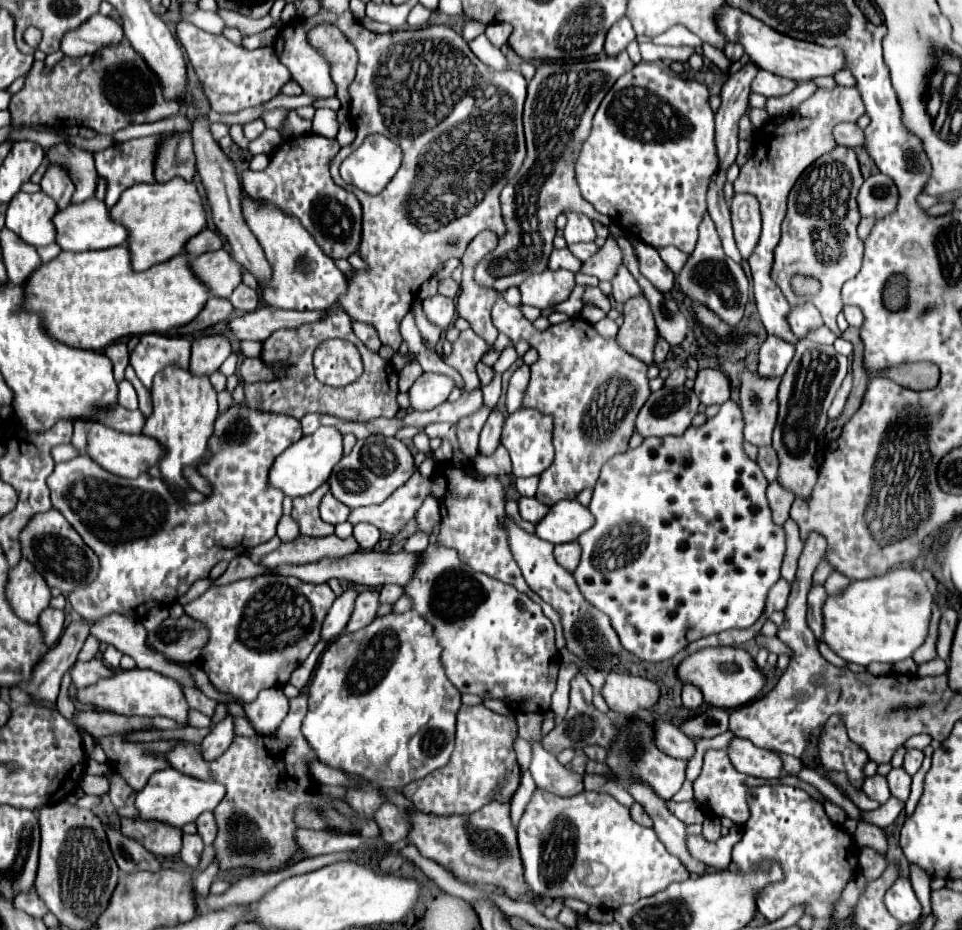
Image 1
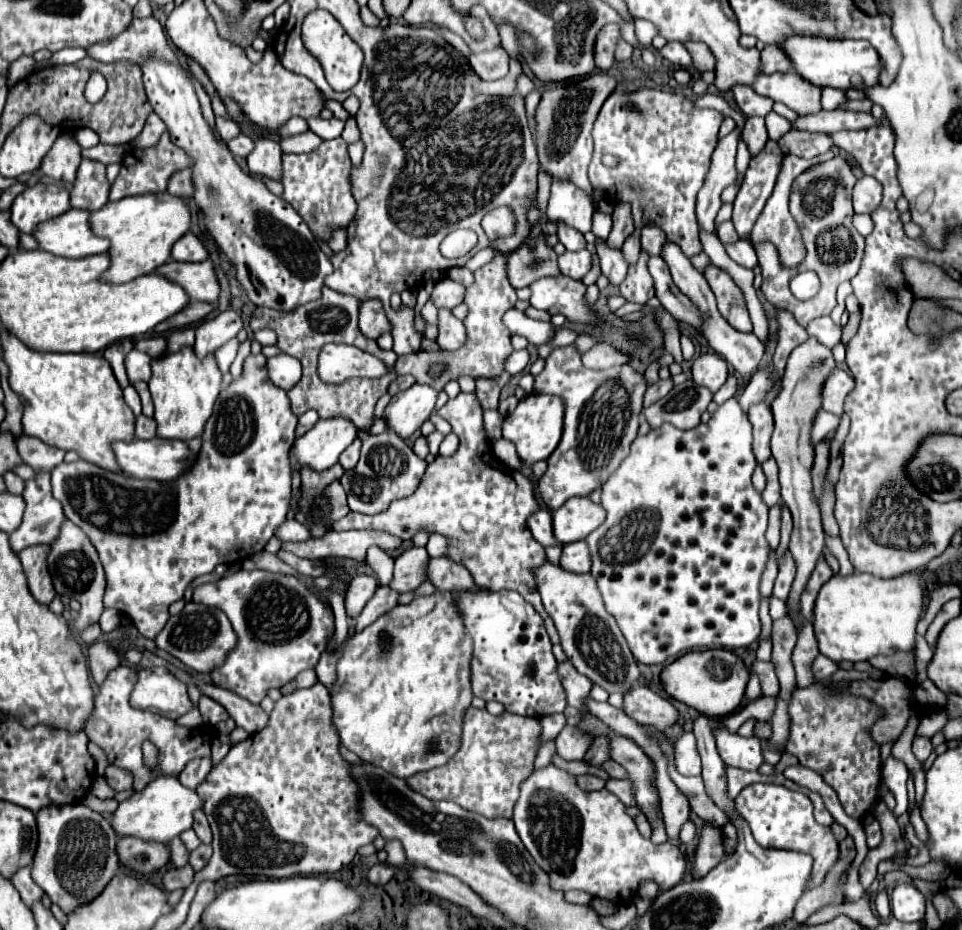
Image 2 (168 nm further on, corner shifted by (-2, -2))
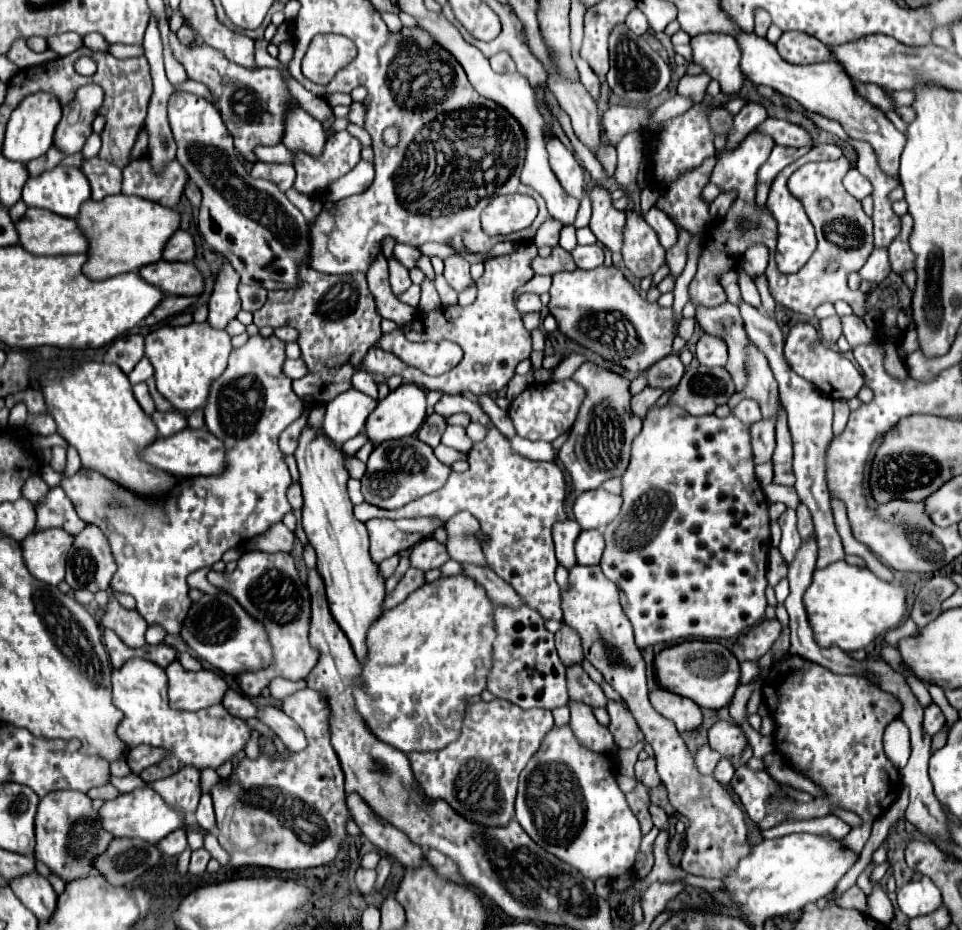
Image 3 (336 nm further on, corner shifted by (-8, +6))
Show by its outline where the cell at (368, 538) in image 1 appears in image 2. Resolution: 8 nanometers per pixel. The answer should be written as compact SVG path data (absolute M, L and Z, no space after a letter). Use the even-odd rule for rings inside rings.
M380 547L368 549L368 567L376 573L380 585L390 585L392 571L394 571L394 559L390 559L388 553L384 553Z

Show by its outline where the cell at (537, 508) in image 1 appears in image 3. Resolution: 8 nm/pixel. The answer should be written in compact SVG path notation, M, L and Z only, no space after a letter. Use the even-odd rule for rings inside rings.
M564 519L564 521L558 521L554 531L552 531L552 537L554 537L554 543L556 543L556 559L566 567L574 567L576 565L576 557L574 557L574 541L580 533L580 525L574 521L574 519Z

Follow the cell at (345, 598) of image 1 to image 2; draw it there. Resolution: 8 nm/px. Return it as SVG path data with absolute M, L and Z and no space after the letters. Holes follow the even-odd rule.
M356 575L350 581L348 593L346 593L346 611L350 617L358 617L362 607L370 601L374 591L378 589L378 581L372 575Z

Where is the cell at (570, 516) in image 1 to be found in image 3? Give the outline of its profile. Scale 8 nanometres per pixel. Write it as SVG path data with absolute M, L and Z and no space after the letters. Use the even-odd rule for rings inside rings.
M604 489L584 491L574 499L572 513L582 529L602 529L620 513L622 497Z

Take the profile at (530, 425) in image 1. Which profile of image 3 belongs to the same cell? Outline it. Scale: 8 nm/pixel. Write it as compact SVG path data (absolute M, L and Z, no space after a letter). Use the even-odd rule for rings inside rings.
M564 379L558 383L534 383L510 403L508 415L520 437L526 437L530 441L538 439L554 441L572 427L582 399L584 399L584 389L576 385L572 379Z

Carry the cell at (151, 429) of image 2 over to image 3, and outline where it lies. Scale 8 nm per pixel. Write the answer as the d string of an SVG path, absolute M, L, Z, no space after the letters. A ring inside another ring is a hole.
M154 411L152 415L152 421L158 429L158 435L160 437L168 437L168 435L174 435L178 431L182 431L184 427L188 427L186 423L186 417L182 417L180 413L176 411L168 411L168 413L162 413L162 411Z

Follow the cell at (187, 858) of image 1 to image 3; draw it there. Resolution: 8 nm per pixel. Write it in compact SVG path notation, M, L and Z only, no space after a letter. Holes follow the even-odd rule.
M184 829L172 831L168 837L164 837L164 841L158 843L158 849L164 855L180 855L186 847L188 847L188 841L186 841L186 831Z

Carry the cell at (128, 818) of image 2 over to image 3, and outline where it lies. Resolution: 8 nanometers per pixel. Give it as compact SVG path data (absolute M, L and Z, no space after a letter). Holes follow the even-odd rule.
M138 787L130 793L120 793L114 801L106 801L100 809L102 827L108 829L114 837L132 837L144 839L150 843L162 841L168 833L180 829L186 823L186 815L172 805L168 805L154 789Z

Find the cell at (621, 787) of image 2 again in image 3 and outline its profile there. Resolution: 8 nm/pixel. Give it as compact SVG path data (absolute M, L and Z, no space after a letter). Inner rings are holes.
M650 801L650 815L652 815L654 825L656 825L658 829L664 829L664 827L668 825L668 815L666 815L666 811L660 809L658 805L654 805L652 801Z

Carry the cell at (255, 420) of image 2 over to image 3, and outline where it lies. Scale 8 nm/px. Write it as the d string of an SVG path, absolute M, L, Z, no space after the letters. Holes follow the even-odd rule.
M256 335L250 337L246 345L230 353L226 371L212 383L210 397L206 403L208 407L204 407L204 417L208 431L226 443L226 467L220 475L180 479L166 495L146 497L136 495L136 491L118 485L116 481L86 467L80 467L76 475L66 477L64 449L52 447L50 467L62 475L60 485L74 503L76 513L86 523L98 525L110 543L112 555L118 565L118 571L114 573L110 583L112 589L118 593L132 595L136 599L136 609L148 625L160 625L166 633L178 635L192 603L188 597L186 577L202 567L212 567L222 559L228 549L238 547L238 543L244 543L268 531L274 523L280 523L282 517L292 511L286 497L292 477L284 461L284 453L278 447L278 437L292 421L302 415L304 405L302 399L296 397L296 393L292 391L292 381L282 373L284 359L284 343L278 337L270 335L264 339Z

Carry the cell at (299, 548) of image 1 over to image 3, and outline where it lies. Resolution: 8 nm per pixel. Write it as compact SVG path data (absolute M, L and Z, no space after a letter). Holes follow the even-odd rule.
M370 519L366 523L370 535L370 557L380 563L400 551L410 549L418 541L432 535L432 531L440 527L440 523L432 519Z

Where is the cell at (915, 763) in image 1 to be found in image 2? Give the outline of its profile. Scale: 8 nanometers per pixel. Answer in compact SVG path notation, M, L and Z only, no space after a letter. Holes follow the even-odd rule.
M914 737L914 747L912 747L914 755L920 759L920 761L926 761L928 755L932 753L932 741L930 737Z

